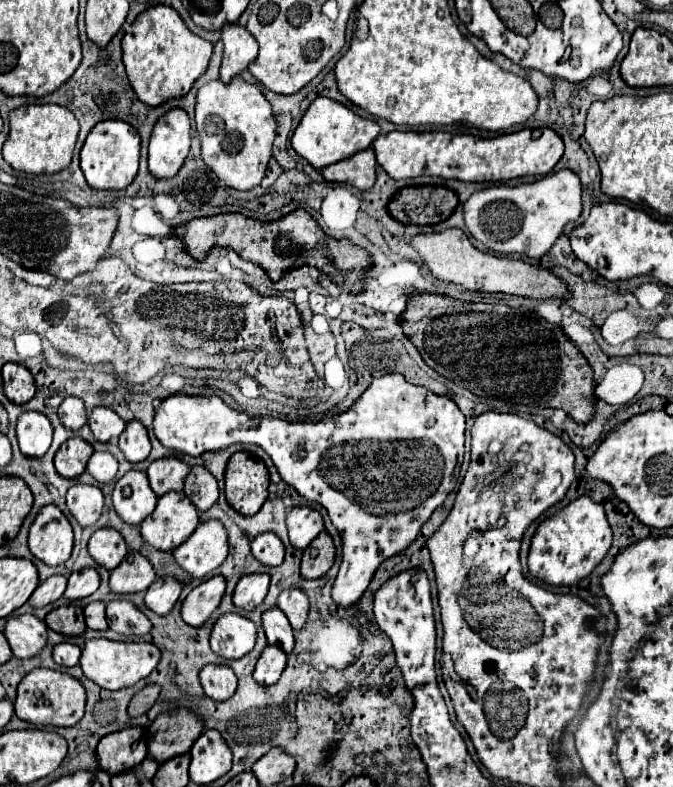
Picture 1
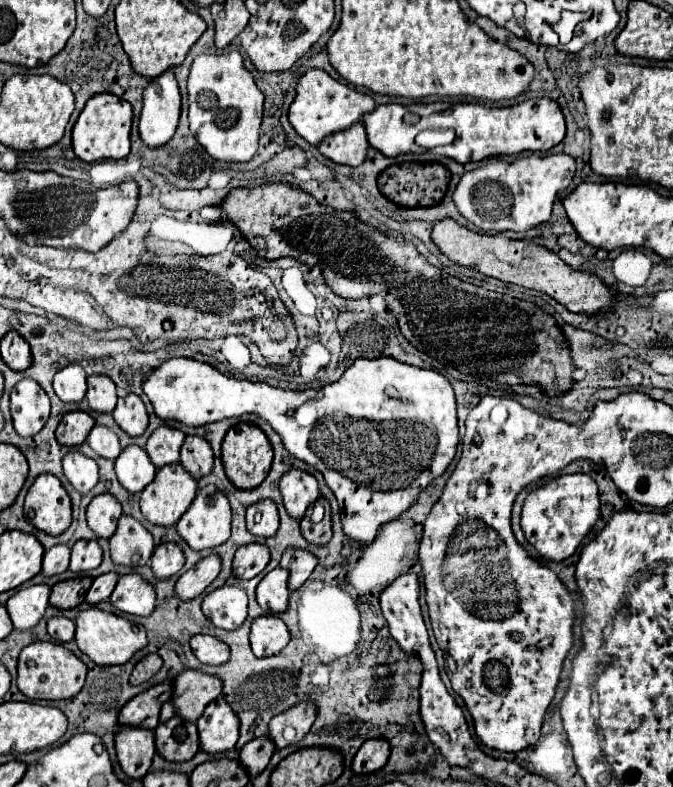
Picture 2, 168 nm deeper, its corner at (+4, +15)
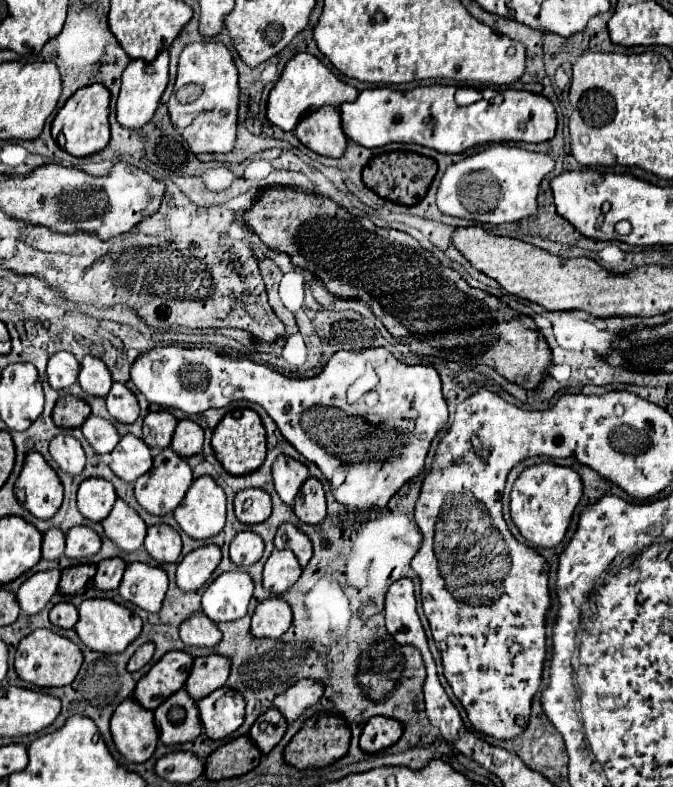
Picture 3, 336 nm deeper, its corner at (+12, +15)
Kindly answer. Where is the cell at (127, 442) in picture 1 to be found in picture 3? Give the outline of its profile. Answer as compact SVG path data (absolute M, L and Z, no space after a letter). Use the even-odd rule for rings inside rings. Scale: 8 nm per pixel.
M113 382L113 386L111 386L109 394L105 396L105 400L107 400L107 410L119 422L131 424L139 418L139 402L137 402L135 394L125 384Z

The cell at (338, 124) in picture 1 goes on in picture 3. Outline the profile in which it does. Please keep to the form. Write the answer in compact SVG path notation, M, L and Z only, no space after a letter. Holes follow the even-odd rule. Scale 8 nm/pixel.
M301 52L301 54L295 54L285 64L281 78L271 88L269 100L267 100L267 118L269 118L271 124L275 124L275 126L279 126L279 128L283 128L287 132L293 132L303 114L311 112L311 110L317 110L317 108L321 108L325 104L337 108L343 102L353 102L357 98L357 94L359 92L351 84L339 80L339 76L335 76L313 54Z

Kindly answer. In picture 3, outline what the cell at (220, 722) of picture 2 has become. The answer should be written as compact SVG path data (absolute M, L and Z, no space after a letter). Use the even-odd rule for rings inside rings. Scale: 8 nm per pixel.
M221 686L199 700L201 722L211 740L221 740L233 734L245 718L245 700L233 688Z

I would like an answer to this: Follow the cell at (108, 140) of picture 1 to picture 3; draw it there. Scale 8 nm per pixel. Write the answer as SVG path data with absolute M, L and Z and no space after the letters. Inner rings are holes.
M91 84L87 88L79 88L65 106L57 112L51 124L53 138L61 134L65 144L63 148L73 156L89 156L103 150L109 144L109 92L103 84Z

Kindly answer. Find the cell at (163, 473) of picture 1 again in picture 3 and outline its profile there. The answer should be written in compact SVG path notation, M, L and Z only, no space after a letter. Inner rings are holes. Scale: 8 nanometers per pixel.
M167 410L149 412L143 420L143 440L145 440L145 444L153 452L169 448L175 426L177 426L177 420L171 412L167 412Z

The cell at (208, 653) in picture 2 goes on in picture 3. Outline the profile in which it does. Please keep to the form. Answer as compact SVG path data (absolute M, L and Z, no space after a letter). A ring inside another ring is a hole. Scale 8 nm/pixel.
M197 612L195 616L189 616L181 624L181 638L189 646L215 646L221 640L221 632L215 622L209 620L205 612Z

